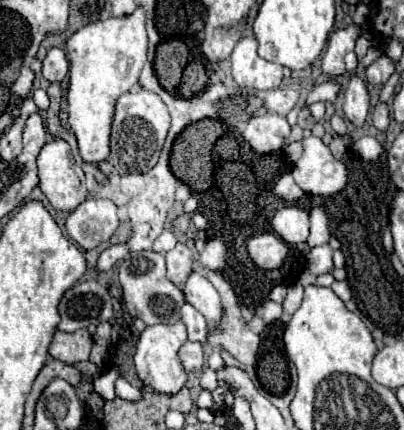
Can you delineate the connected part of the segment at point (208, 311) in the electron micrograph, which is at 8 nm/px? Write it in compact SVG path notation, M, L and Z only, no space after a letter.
M192 272L186 280L184 296L186 296L186 302L190 302L196 310L200 310L204 314L206 324L208 324L208 334L210 334L218 326L218 320L222 314L220 296L218 296L216 288L202 274Z

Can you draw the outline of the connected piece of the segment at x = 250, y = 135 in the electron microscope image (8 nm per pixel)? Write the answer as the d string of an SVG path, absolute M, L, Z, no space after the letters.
M264 112L252 116L240 134L256 152L268 154L282 150L284 138L290 134L290 124L280 114Z

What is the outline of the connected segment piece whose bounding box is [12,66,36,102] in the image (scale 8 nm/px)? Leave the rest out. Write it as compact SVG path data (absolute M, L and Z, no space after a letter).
M22 66L22 72L20 72L16 84L12 86L12 92L16 94L16 98L18 98L20 102L30 94L30 90L32 90L32 86L34 86L34 80L36 80L34 72L32 72L28 66Z

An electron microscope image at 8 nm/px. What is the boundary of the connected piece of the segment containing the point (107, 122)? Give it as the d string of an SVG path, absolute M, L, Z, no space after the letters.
M136 8L134 14L124 16L124 18L106 18L92 22L78 32L74 32L68 42L66 42L66 56L70 60L70 86L68 86L68 124L70 130L74 132L78 140L78 152L84 162L96 166L98 162L108 160L110 156L110 126L112 126L112 116L114 116L114 104L116 100L128 92L136 82L142 72L142 66L146 62L146 48L148 48L148 38L146 38L146 14L142 8Z

